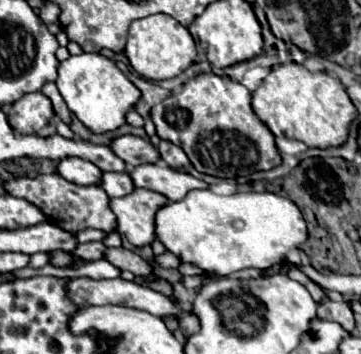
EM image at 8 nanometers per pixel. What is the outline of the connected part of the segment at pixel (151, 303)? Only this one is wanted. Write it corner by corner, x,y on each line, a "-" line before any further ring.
69,278
65,284
67,296
75,306
87,306
87,304
95,304
95,306
103,306
103,304
117,304
117,306
131,306
137,310
145,310
153,316
167,316
167,314
175,314
179,318
179,330
183,334
183,338
187,338
189,334
199,330
199,320
189,314
179,310
177,304
173,304
167,296
147,288
147,286
139,286
135,282
127,282
121,278
113,278
113,280
93,280
93,278

